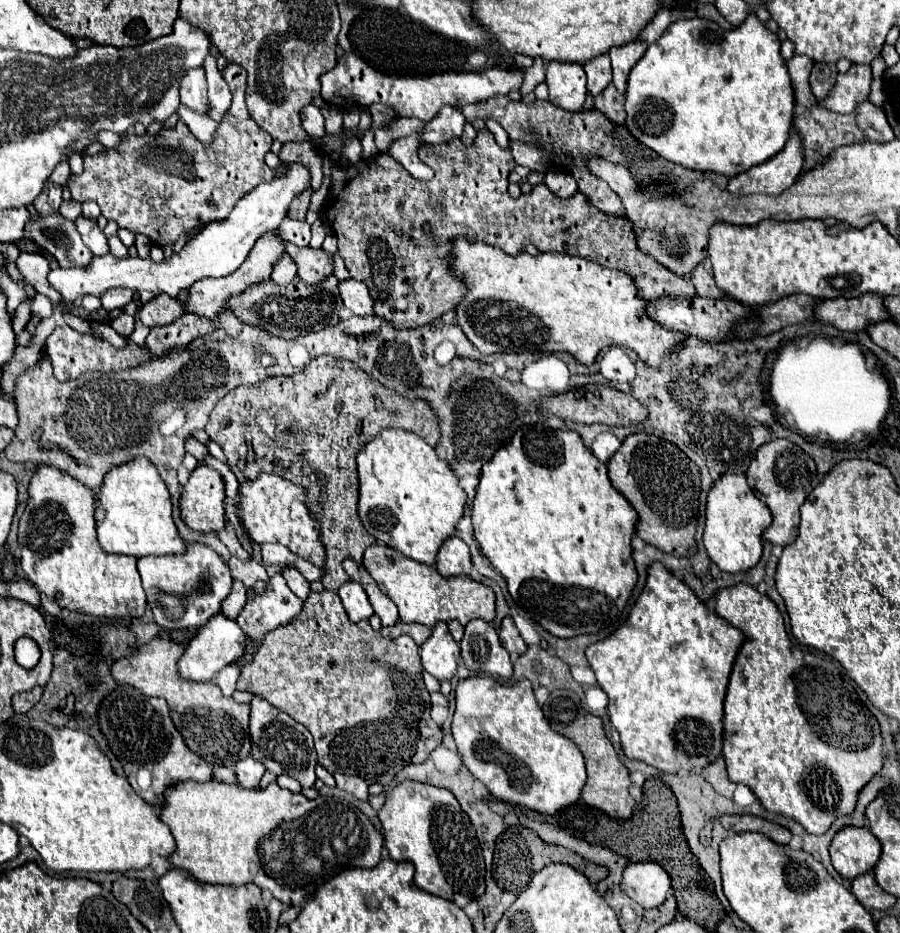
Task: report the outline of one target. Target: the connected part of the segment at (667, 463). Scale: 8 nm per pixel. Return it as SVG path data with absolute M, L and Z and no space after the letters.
M648 432L630 434L608 462L608 476L640 516L636 534L662 552L694 556L702 478L700 468L672 442Z

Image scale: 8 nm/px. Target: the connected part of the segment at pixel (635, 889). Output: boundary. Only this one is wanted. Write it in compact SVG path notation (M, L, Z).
M656 862L628 864L622 876L622 888L644 910L662 904L672 888L668 872Z

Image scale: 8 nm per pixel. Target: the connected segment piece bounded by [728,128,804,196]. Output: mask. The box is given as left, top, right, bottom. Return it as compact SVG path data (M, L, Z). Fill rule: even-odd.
M792 128L790 138L782 152L778 152L774 158L770 158L764 164L758 164L754 168L748 168L746 172L740 172L738 176L730 178L728 190L732 194L744 196L744 194L772 194L778 196L786 188L790 188L804 164L804 148L798 132Z

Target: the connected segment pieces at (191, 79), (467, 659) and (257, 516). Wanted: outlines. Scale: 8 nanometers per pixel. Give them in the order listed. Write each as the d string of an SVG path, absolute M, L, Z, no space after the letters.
M194 68L180 80L180 102L184 102L194 112L206 114L206 90L208 84L204 68Z
M472 620L466 626L466 634L460 642L462 660L474 674L500 676L504 680L512 678L512 662L504 646L500 644L498 632L490 622Z
M260 472L256 480L246 480L240 484L238 496L240 500L236 504L236 516L252 542L278 542L308 562L324 566L326 550L320 540L320 524L310 516L306 506L306 490L302 486L296 486L280 476Z

